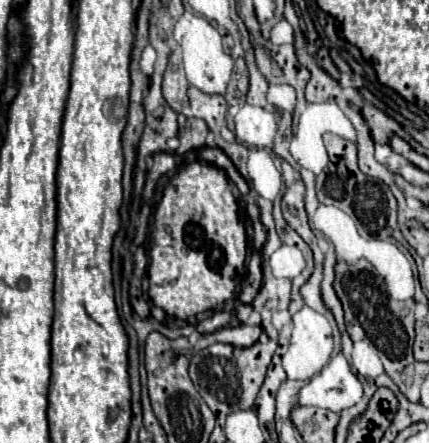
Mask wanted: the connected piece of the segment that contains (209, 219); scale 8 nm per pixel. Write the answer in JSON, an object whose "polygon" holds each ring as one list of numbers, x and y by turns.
{"polygon":[[194,162,178,170,178,174,172,178,170,186,162,194,160,206,154,214,154,226,152,226,148,294,154,306,162,308,170,316,186,320,204,314,208,310,216,310,218,306,222,306,226,300,234,296,238,268,244,268,246,262,246,230,240,222,238,204,230,188,232,186,224,170,210,164]]}

